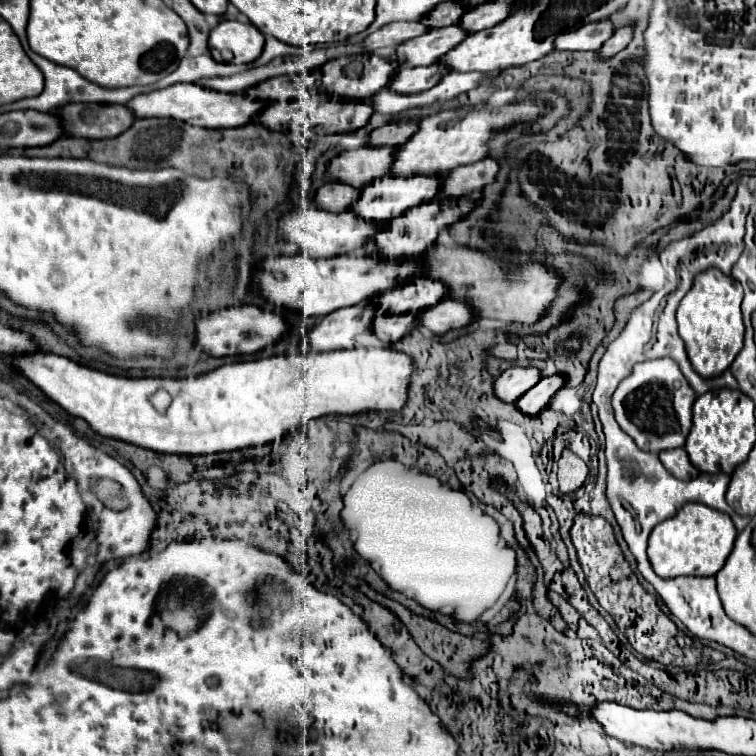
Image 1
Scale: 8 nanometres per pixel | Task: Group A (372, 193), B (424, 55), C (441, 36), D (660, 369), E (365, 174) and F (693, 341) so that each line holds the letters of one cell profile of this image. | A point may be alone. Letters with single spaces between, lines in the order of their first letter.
A
B C
D
E
F

